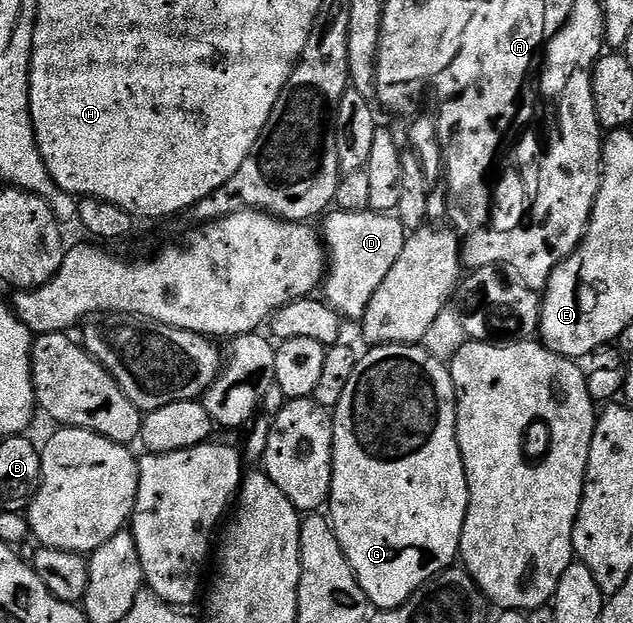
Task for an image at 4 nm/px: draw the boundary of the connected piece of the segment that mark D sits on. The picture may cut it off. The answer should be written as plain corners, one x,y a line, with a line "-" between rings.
334,209
325,219
326,224
320,227
328,256
328,270
324,276
325,302
335,307
343,320
360,321
368,309
368,301
372,301
372,293
380,289
392,265
396,265
396,257
400,257
404,249
408,232
394,213

